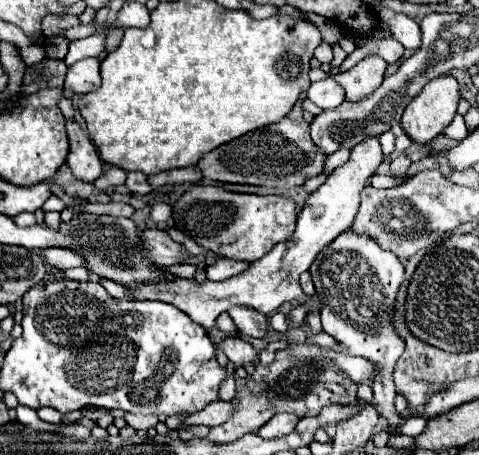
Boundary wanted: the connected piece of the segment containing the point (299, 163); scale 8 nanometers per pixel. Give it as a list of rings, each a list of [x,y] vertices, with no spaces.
[[[300,102],[284,116],[280,122],[264,126],[260,130],[248,132],[228,144],[214,148],[204,154],[196,168],[204,178],[216,182],[238,182],[238,184],[254,184],[268,188],[292,188],[304,184],[306,178],[312,178],[324,170],[326,154],[314,146],[310,138],[310,124],[302,118]]]

